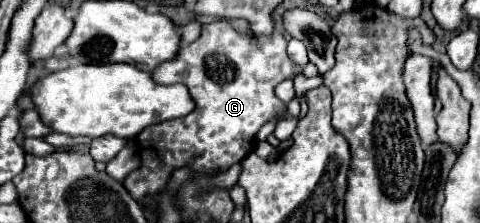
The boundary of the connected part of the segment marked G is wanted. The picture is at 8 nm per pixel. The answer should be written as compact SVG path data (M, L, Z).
M217 21L203 25L201 37L181 47L173 63L157 67L153 79L163 85L183 83L195 101L195 109L191 115L147 127L135 139L143 165L151 165L151 169L137 169L123 181L133 199L141 203L141 197L163 191L171 171L185 167L187 159L195 155L201 155L223 171L243 161L255 149L257 131L287 111L287 105L275 95L275 87L291 79L301 67L287 57L285 47L287 41L279 31L271 37L241 35L227 21Z

